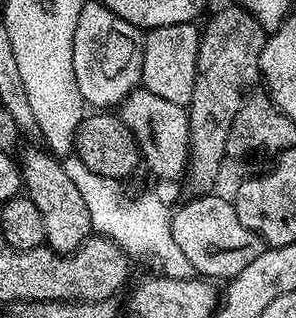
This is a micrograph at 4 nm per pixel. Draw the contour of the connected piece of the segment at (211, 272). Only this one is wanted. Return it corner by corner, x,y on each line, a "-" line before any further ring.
207,192
192,200
172,213
171,232
176,248
188,256
195,272
207,279
229,280
244,272
244,268
248,268
264,249
261,237
240,224
240,216
236,216
236,208
229,197
221,198
218,192

